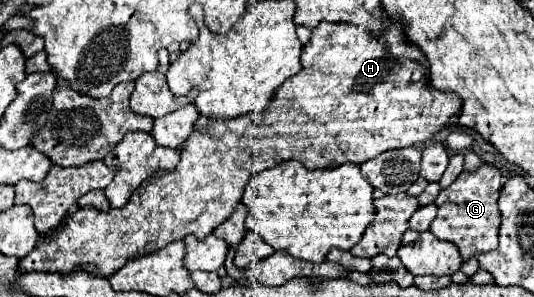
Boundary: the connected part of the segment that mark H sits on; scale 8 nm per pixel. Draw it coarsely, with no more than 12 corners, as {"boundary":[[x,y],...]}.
{"boundary":[[320,23],[264,113],[210,119],[128,205],[80,207],[20,273],[110,277],[210,235],[290,159],[360,165],[460,111],[424,63]]}

